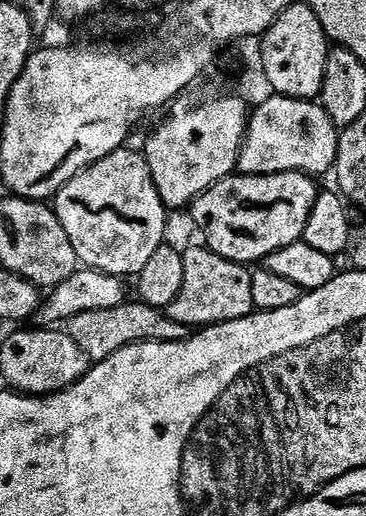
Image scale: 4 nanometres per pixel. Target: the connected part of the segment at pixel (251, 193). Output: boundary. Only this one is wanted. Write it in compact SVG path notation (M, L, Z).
M304 172L268 176L235 173L212 185L193 201L189 213L207 237L207 248L233 263L261 264L276 249L299 242L308 225L312 205L320 193L315 180Z

